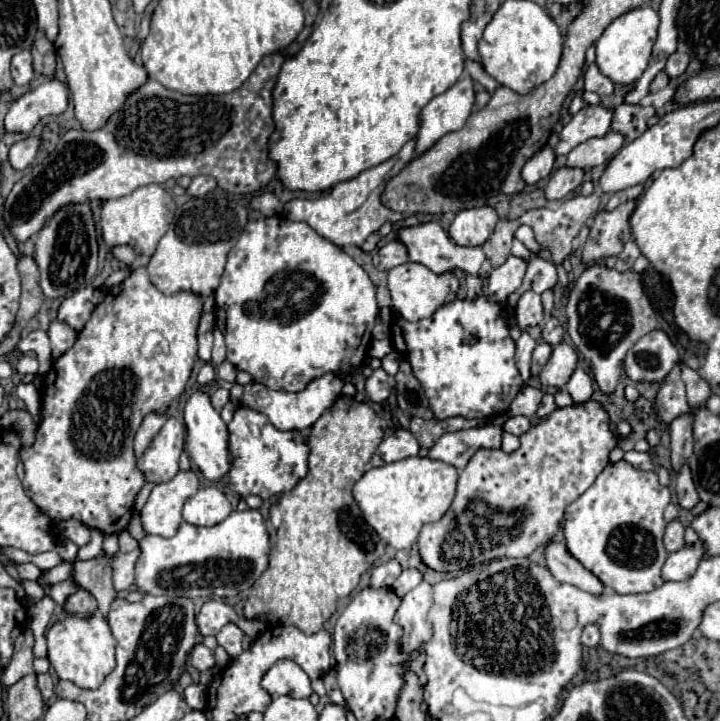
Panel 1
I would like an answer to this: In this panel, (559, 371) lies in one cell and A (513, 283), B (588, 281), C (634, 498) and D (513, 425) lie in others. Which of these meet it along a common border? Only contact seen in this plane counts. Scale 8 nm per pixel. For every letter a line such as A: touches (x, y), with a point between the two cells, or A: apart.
A: apart
B: touches (576, 351)
C: apart
D: apart

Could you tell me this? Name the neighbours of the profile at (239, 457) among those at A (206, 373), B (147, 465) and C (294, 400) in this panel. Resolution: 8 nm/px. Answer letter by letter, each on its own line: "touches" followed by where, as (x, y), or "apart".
A: apart
B: apart
C: touches (268, 418)

